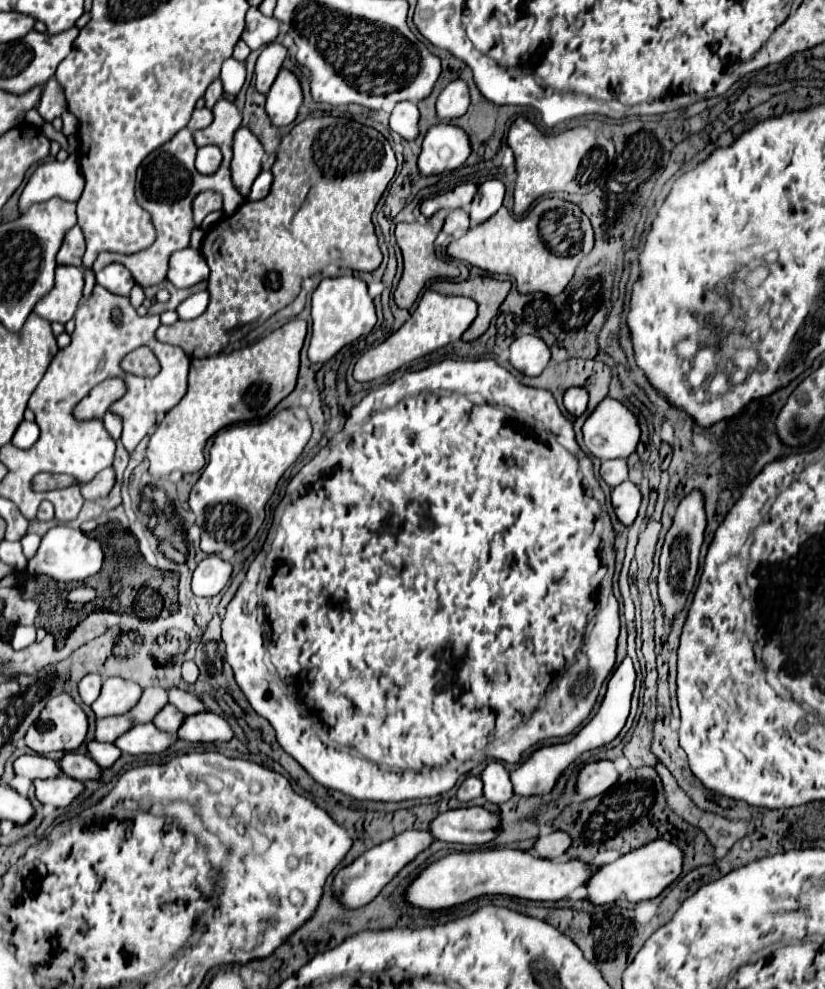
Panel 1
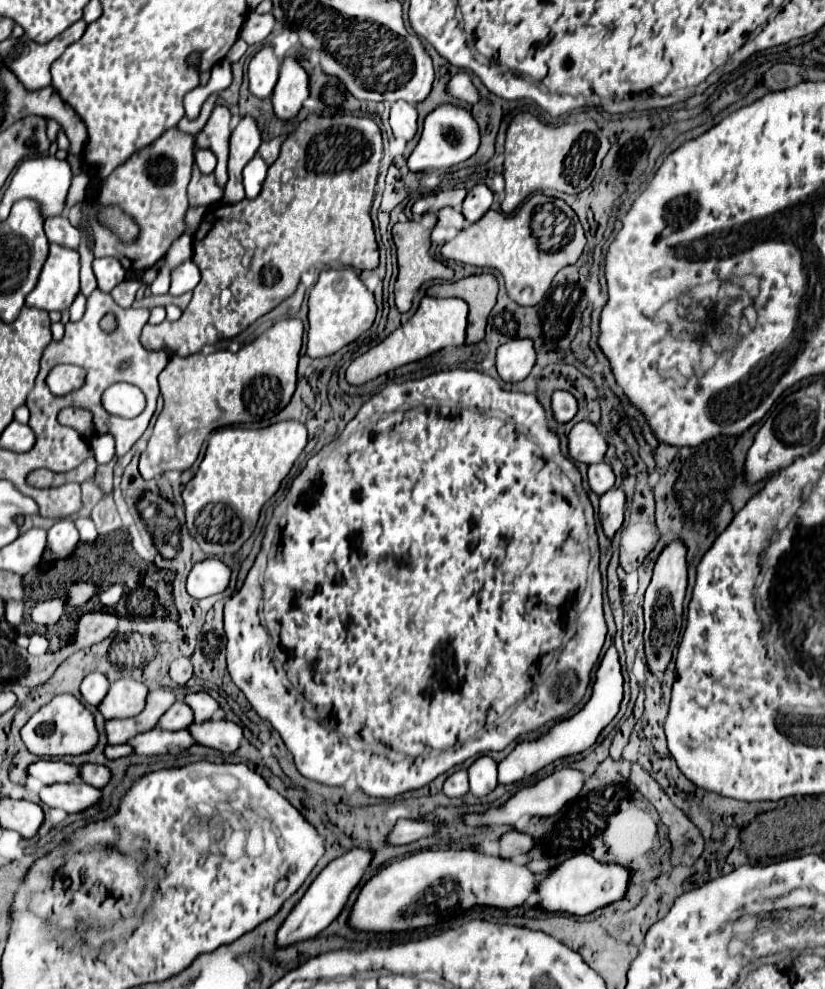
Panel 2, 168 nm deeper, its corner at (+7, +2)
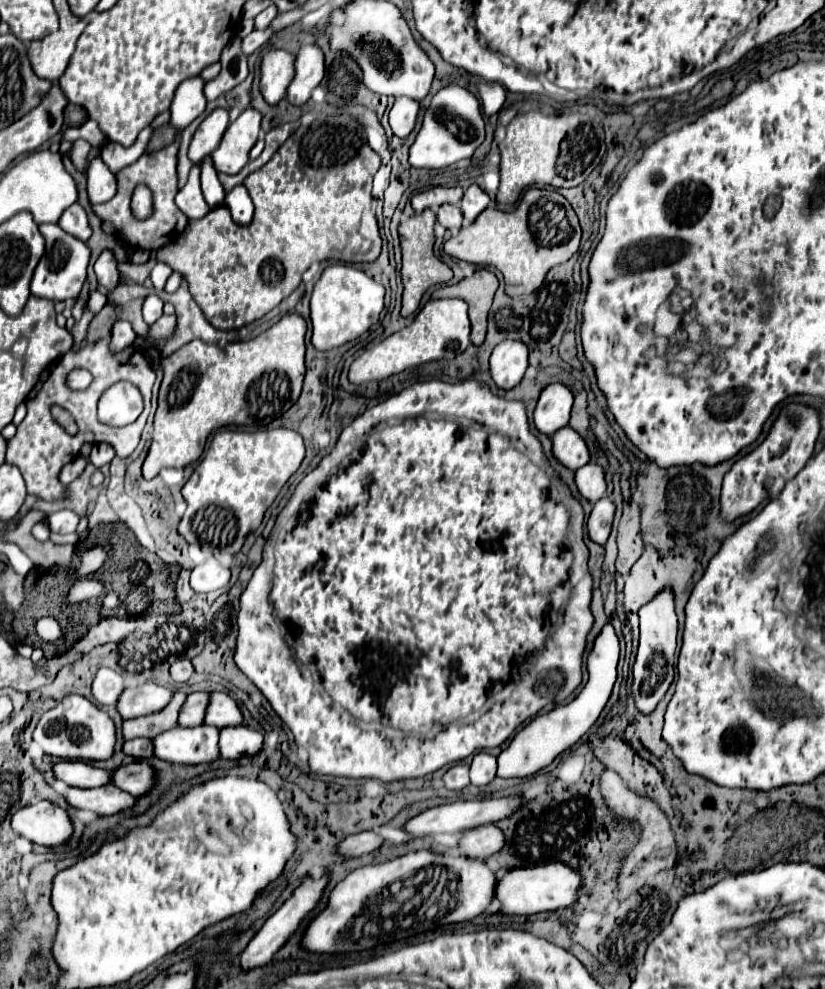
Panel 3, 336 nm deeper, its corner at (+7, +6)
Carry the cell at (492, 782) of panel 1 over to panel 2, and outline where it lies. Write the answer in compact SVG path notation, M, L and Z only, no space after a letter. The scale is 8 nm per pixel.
M482 755L478 757L470 769L468 769L468 775L470 775L470 793L474 797L486 797L488 793L492 793L498 785L498 765L492 757L488 755Z

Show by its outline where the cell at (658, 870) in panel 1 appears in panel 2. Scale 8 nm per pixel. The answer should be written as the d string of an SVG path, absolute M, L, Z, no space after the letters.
M576 855L564 865L558 865L550 875L540 881L540 907L546 911L570 913L570 915L588 915L600 907L606 907L614 901L624 899L630 887L632 869L620 863L600 863L592 855Z

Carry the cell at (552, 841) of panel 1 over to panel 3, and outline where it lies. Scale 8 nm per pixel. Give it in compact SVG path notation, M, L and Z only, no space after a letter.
M494 825L472 827L462 833L456 849L468 859L486 859L492 853L498 853L504 845L504 835Z

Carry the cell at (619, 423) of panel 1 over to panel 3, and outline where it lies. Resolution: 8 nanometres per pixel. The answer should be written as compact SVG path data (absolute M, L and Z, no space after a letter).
M562 427L552 435L552 455L570 471L576 471L590 461L584 439L570 427Z

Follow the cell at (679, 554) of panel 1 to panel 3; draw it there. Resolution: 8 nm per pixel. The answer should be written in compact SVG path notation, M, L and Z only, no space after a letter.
M670 589L648 605L640 609L640 647L634 663L634 681L632 681L632 697L636 709L642 715L648 715L656 709L656 705L666 695L670 683L674 681L674 661L676 661L676 633L678 633L678 617L674 613L674 597Z

